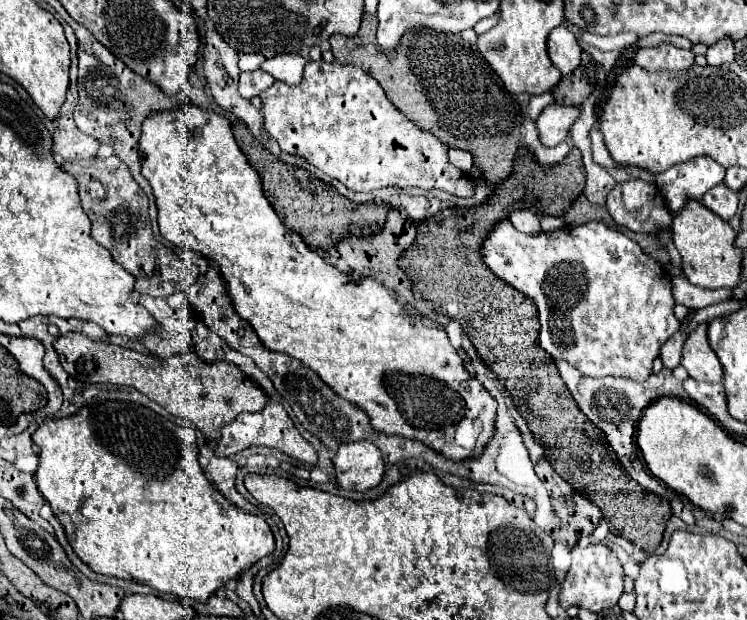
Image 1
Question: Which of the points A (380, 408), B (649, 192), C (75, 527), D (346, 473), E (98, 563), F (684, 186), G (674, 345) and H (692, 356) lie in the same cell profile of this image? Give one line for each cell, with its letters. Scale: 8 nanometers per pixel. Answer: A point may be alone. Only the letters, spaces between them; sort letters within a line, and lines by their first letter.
A
B
C E
D
F
G
H

